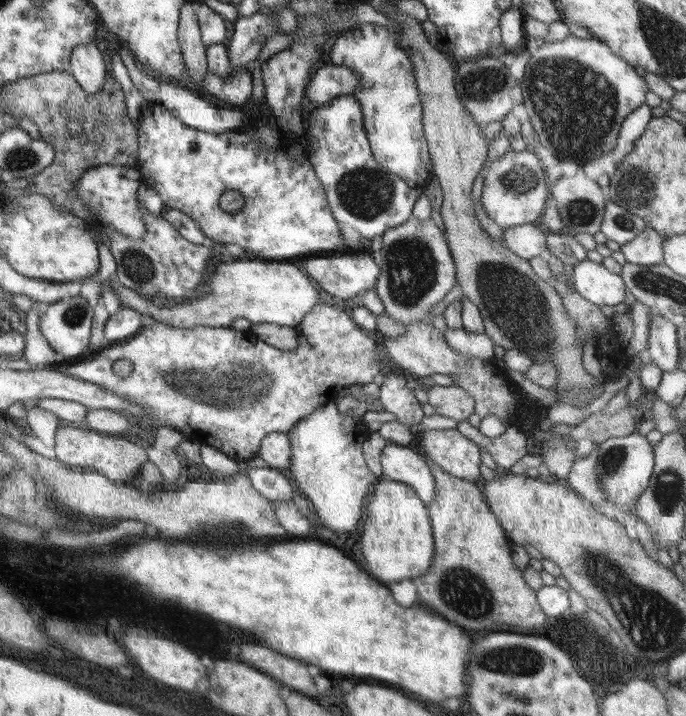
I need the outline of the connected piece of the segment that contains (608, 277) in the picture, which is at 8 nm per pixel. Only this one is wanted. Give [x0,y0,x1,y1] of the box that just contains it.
[571,260,626,307]

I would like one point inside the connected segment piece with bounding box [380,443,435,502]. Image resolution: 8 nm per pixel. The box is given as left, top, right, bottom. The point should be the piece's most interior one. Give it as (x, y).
(400, 463)

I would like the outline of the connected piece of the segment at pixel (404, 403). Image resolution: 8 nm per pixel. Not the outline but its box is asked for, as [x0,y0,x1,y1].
[379,375,424,426]

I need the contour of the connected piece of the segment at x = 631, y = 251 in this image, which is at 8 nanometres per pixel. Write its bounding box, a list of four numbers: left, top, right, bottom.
[620,227,665,265]

